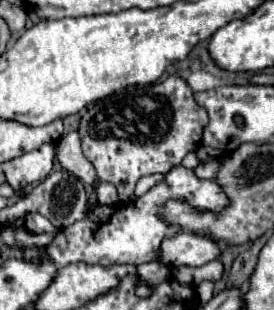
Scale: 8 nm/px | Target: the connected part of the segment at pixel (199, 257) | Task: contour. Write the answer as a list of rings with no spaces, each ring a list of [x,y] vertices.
[[[182,231],[172,239],[164,239],[160,247],[160,263],[168,267],[202,267],[214,259],[220,259],[220,241],[192,231]]]

